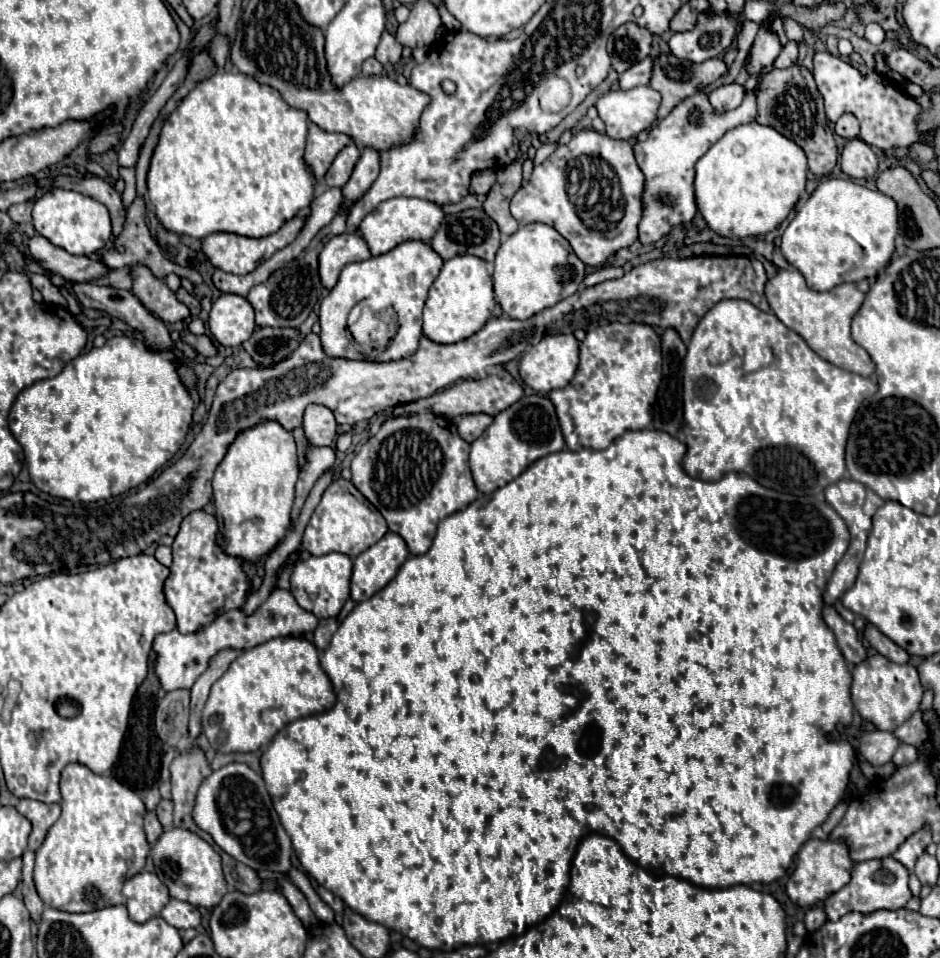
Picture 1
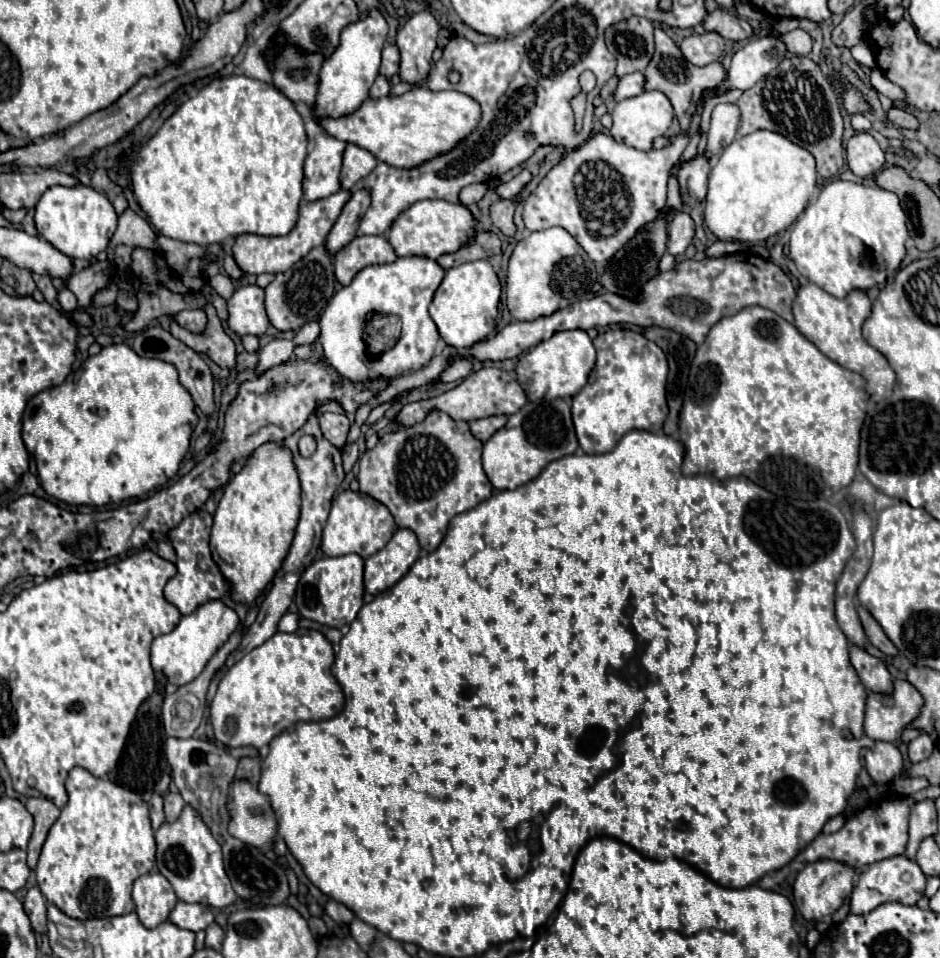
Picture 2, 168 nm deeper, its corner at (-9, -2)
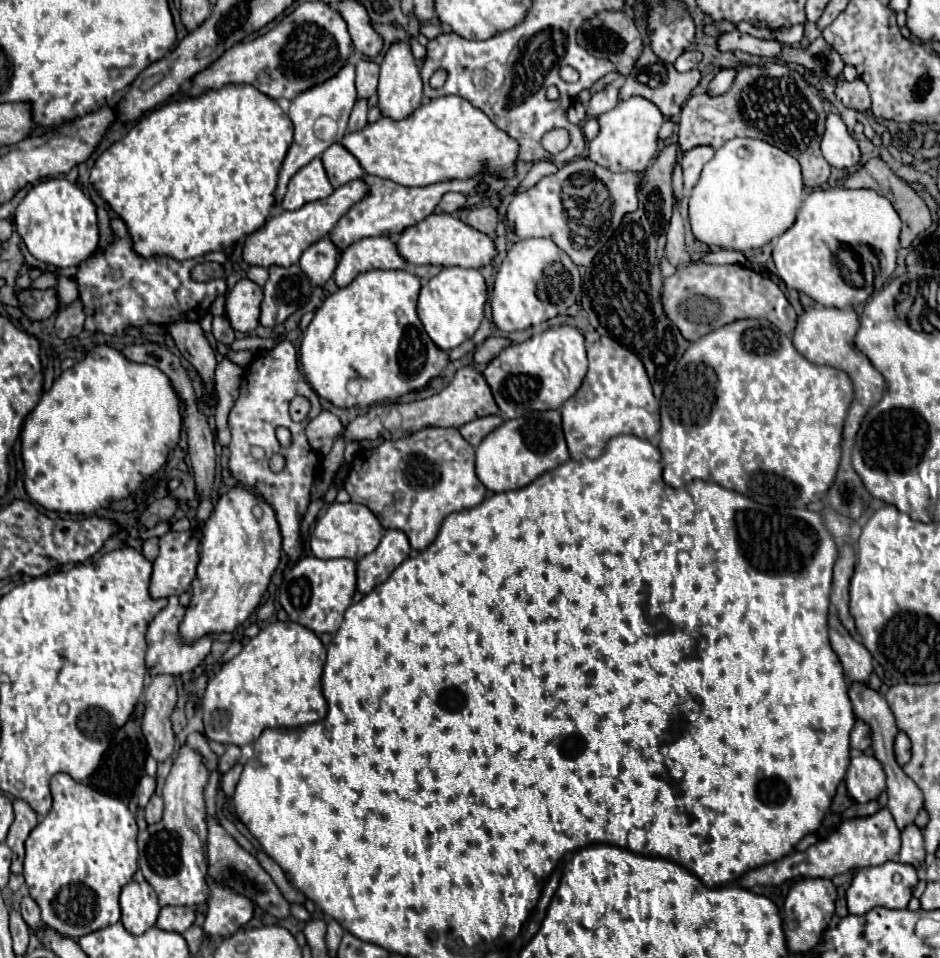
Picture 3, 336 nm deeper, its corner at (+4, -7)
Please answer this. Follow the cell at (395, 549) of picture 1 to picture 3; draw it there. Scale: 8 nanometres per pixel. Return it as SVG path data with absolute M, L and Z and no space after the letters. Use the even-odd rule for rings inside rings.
M388 529L380 545L358 561L358 591L366 595L382 585L410 551L412 547L406 533L400 529Z

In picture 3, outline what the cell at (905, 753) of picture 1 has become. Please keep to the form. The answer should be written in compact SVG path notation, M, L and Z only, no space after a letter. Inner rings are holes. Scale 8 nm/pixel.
M900 731L896 735L896 741L894 741L894 755L896 755L896 761L900 765L906 765L910 761L910 739L904 731Z

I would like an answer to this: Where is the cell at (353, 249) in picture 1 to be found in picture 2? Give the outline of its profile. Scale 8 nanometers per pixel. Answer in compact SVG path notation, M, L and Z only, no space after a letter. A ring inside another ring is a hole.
M357 236L335 254L333 266L337 282L347 286L361 268L393 260L397 260L397 256L383 236Z

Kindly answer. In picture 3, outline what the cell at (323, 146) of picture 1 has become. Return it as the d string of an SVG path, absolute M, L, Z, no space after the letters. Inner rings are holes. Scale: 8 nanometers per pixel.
M312 159L306 167L302 167L288 183L288 191L282 201L282 209L296 211L310 201L324 199L332 193L332 185L326 177L324 165L320 159Z

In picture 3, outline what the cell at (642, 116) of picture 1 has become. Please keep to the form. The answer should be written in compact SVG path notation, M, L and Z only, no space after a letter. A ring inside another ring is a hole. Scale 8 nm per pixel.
M630 97L620 101L612 111L598 117L600 133L588 145L588 157L614 173L622 171L644 171L658 155L658 131L664 117L660 109L644 97Z

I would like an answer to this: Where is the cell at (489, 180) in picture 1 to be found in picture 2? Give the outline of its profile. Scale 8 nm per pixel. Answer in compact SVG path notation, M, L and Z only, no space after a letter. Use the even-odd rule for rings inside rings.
M471 184L469 188L461 190L461 204L469 206L479 202L487 194L487 184Z

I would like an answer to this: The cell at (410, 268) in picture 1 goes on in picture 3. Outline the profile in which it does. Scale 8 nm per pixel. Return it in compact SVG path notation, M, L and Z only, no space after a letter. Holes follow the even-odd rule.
M366 271L322 303L306 327L300 345L302 371L318 397L340 409L370 407L378 401L394 401L410 391L422 389L446 369L450 361L448 353L434 345L416 315L418 291L420 279L410 271Z

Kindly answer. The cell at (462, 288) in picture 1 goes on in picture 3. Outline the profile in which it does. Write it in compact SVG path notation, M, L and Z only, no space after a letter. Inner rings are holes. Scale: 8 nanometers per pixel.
M444 267L436 277L428 281L420 289L418 299L418 317L430 335L430 339L440 349L454 349L470 339L482 319L484 319L484 305L486 305L486 281L478 269L462 269L462 267Z

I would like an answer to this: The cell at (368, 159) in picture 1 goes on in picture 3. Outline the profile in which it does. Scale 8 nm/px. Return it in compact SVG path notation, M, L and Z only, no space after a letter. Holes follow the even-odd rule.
M328 237L310 245L298 261L298 267L308 277L310 285L316 287L324 285L334 275L336 265L338 265L338 251Z

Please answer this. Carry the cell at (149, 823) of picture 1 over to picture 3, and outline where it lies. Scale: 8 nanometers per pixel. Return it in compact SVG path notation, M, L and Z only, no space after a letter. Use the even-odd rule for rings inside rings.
M142 775L140 783L138 783L138 789L136 789L136 797L138 797L138 805L146 805L148 799L154 795L154 789L156 789L156 777L150 777L150 775Z

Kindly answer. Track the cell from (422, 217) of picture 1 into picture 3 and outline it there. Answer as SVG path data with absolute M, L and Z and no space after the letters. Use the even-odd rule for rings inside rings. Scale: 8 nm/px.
M430 215L398 237L398 251L410 265L442 265L482 269L496 257L496 243L490 235L466 225L454 215Z

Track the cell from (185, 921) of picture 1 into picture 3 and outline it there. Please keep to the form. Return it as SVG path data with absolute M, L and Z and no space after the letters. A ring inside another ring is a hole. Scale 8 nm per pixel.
M162 907L156 927L164 931L184 933L194 923L194 909L192 907Z

